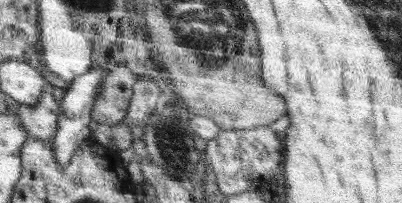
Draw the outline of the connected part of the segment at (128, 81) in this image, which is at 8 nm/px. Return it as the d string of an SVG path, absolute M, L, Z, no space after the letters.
M126 65L111 66L104 77L96 103L92 107L91 119L110 126L125 123L137 80Z

